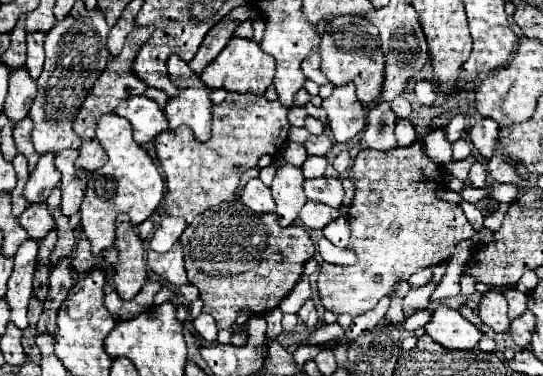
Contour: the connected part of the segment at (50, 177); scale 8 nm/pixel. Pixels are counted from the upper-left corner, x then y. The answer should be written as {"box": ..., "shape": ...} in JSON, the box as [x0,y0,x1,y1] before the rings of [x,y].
{"box":[23,153,61,205],"shape":[[[51,153],[43,155],[33,171],[33,175],[29,177],[25,189],[23,189],[23,197],[29,205],[33,203],[45,203],[47,195],[53,187],[57,187],[61,183],[61,173],[55,169],[55,157]]]}

